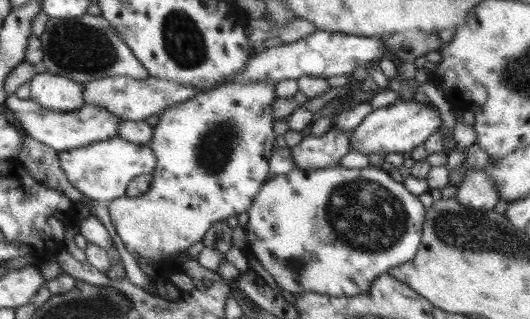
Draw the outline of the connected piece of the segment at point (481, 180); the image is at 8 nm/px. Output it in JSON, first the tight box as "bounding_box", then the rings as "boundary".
{"bounding_box":[456,169,500,209],"boundary":[[[469,169],[464,181],[458,187],[456,200],[470,209],[493,209],[500,201],[496,184],[481,169]]]}

